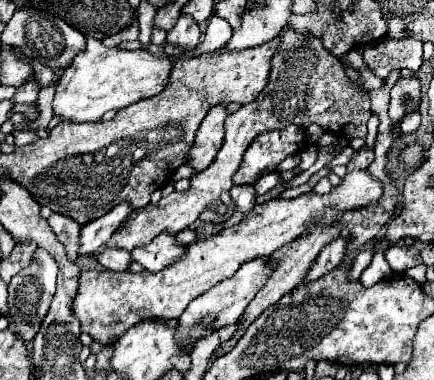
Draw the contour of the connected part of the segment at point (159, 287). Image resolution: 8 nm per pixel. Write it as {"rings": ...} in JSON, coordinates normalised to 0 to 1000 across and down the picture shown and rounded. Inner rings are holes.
{"rings":[[[846,445],[809,450],[753,513],[712,503],[666,529],[629,524],[606,539],[588,539],[555,587],[514,603],[500,613],[500,624],[472,624],[426,645],[426,676],[362,718],[191,713],[182,729],[182,771],[168,792],[168,824],[182,834],[191,876],[210,882],[214,897],[233,908],[260,908],[265,892],[288,876],[288,866],[302,866],[334,834],[417,834],[440,787],[468,776],[505,739],[537,729],[560,692],[592,676],[620,676],[629,661],[694,624],[694,613],[703,613],[717,592],[767,592],[790,561],[873,529],[878,508],[882,482],[859,471]]]}

